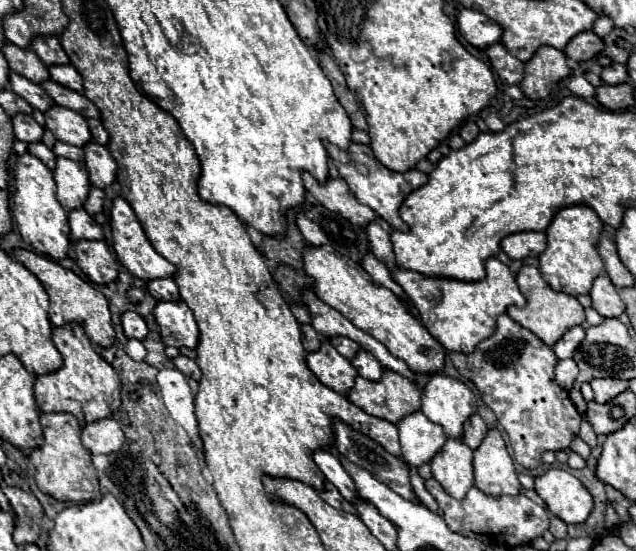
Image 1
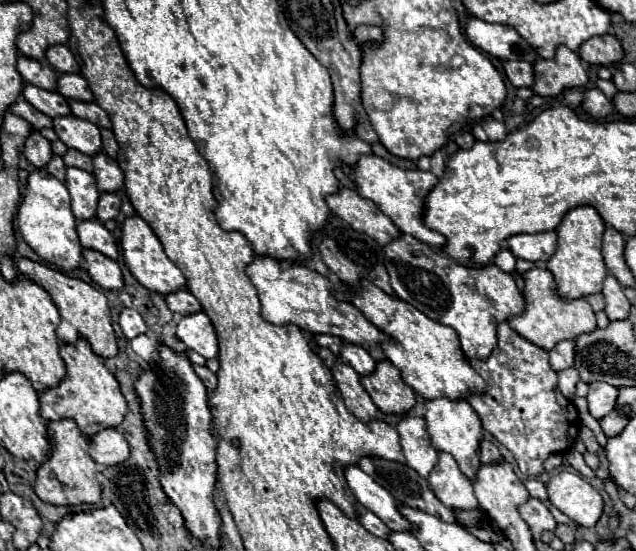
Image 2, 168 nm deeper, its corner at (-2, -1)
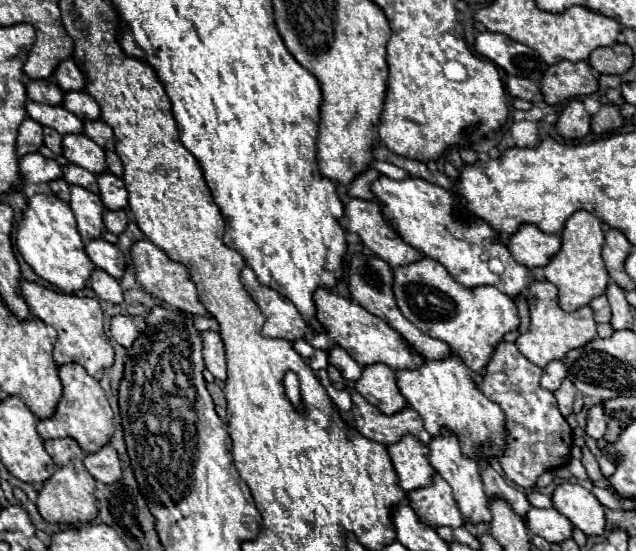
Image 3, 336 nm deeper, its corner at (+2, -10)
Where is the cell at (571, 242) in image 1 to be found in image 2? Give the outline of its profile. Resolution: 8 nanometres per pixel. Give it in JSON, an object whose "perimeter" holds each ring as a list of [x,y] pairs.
{"perimeter":[[[588,205],[574,207],[564,215],[556,233],[558,233],[556,253],[552,255],[552,259],[546,265],[548,265],[548,271],[556,279],[558,295],[564,299],[580,299],[580,297],[586,297],[592,293],[600,293],[602,283],[608,275],[604,257],[600,251],[602,249],[602,233],[604,233],[604,221],[602,221],[600,213]]]}

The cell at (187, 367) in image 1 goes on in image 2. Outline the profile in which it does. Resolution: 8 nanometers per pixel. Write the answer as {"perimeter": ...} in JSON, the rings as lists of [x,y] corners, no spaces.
{"perimeter":[[[194,365],[194,369],[196,369],[196,375],[198,375],[198,377],[204,381],[206,389],[212,393],[212,391],[216,389],[216,383],[218,383],[216,373],[212,373],[208,367],[200,367],[200,365]]]}

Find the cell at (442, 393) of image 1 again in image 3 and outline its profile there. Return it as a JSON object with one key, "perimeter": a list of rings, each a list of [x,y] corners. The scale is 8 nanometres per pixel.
{"perimeter":[[[442,428],[440,434],[432,436],[432,440],[428,442],[428,448],[430,448],[430,454],[428,454],[428,460],[430,464],[434,466],[434,470],[452,486],[452,492],[454,492],[454,498],[456,498],[456,504],[460,508],[460,512],[464,514],[464,518],[472,524],[478,524],[478,522],[490,522],[490,510],[486,506],[486,494],[482,490],[482,480],[480,480],[480,462],[472,456],[466,456],[462,452],[462,446],[460,446],[460,440],[456,438],[456,434],[452,434],[452,430],[448,428]]]}

